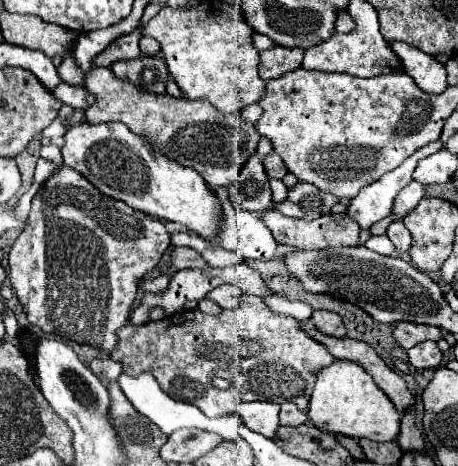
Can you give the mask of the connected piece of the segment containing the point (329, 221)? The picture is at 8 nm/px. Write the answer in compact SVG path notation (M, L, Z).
M268 209L268 211L260 213L260 219L272 231L272 235L278 243L286 243L286 245L292 245L298 249L328 249L328 247L356 247L356 245L360 245L360 241L358 241L360 227L356 225L356 221L352 221L352 217L346 217L346 213L342 213L342 215L328 213L328 215L322 215L320 219L308 223L308 221L286 217L276 209Z

